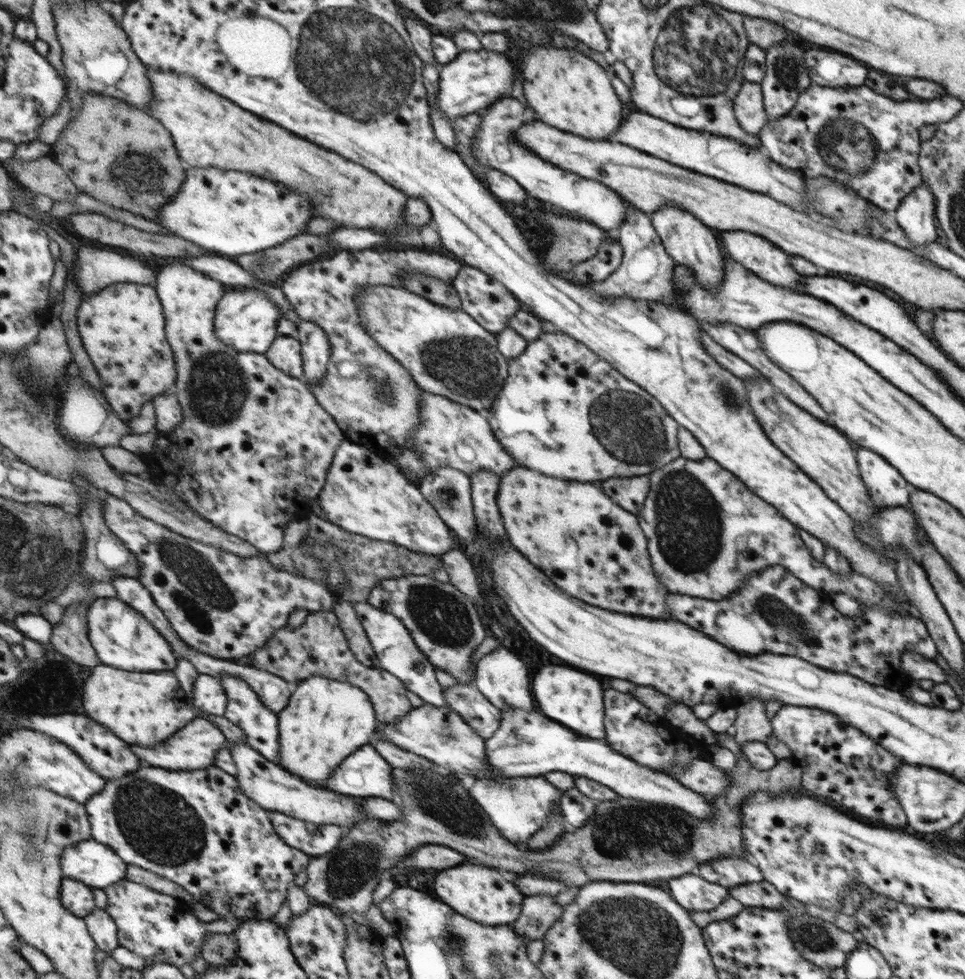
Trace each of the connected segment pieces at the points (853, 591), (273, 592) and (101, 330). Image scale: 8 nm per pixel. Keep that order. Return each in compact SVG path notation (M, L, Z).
M679 456L674 461L655 469L653 473L647 474L647 477L650 478L650 492L637 518L641 524L642 534L646 536L646 546L649 549L654 573L670 593L712 601L723 600L729 598L733 592L737 592L753 572L761 572L778 565L785 567L795 578L815 590L825 593L842 592L862 606L877 605L887 613L908 616L907 610L899 602L895 602L891 594L887 594L883 586L879 586L877 582L853 572L849 574L847 580L843 580L835 576L823 563L815 560L799 538L797 528L782 518L773 506L749 491L745 483L719 466L714 459L706 456L693 461Z
M103 494L103 498L106 502L106 524L118 542L136 557L141 570L140 581L152 592L157 606L164 610L165 616L181 639L201 653L229 661L249 658L259 648L263 648L277 630L283 629L290 622L291 613L295 610L334 610L338 599L327 586L306 575L278 570L265 554L243 558L231 552L224 552L221 548L203 541L194 541L144 518L125 500L114 495Z
M115 284L87 298L77 309L82 343L100 376L103 394L124 420L137 418L143 405L172 390L178 380L175 351L166 335L166 318L157 290L139 284Z

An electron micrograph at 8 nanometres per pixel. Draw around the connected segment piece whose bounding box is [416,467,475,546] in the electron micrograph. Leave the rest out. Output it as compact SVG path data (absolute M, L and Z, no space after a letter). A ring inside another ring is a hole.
M449 467L433 469L417 480L416 488L424 500L436 510L439 519L449 526L449 530L455 532L456 538L459 538L463 546L469 546L474 542L472 532L475 524L470 502L469 476Z

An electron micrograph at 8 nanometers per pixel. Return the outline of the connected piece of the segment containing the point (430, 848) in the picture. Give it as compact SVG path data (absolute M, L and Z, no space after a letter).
M427 844L419 846L410 855L411 863L415 868L433 868L435 871L443 870L455 865L459 865L461 860L468 863L479 865L479 861L465 857L459 851L451 849L451 847Z

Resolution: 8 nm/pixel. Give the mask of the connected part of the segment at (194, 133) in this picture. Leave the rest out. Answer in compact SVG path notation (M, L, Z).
M149 66L146 67L146 70L150 76L151 87L155 90L155 100L151 101L151 108L148 112L151 115L154 115L155 118L158 118L170 130L175 140L176 150L187 166L205 168L215 167L221 170L240 170L259 177L271 179L289 187L289 189L293 189L293 191L299 190L299 192L301 192L303 196L307 196L311 202L317 202L317 214L319 214L319 216L323 216L323 218L331 218L331 220L335 220L335 224L339 222L341 226L347 222L347 226L355 226L355 228L379 228L379 230L387 230L387 232L391 232L391 230L393 230L393 226L395 226L395 222L401 222L405 196L403 196L399 190L391 188L389 184L385 184L385 182L383 182L377 174L373 174L371 170L367 170L367 168L359 166L359 163L355 164L355 162L351 162L351 160L343 158L343 156L341 156L341 154L337 154L337 152L327 150L315 142L310 142L309 140L306 140L305 137L293 134L293 132L289 132L287 128L279 126L279 124L273 124L270 120L267 120L258 114L253 114L250 110L245 110L242 106L239 106L235 104L235 102L231 101L230 98L209 89L209 87L205 84L202 84L199 80L196 80L191 76L183 76L171 71L152 70Z

